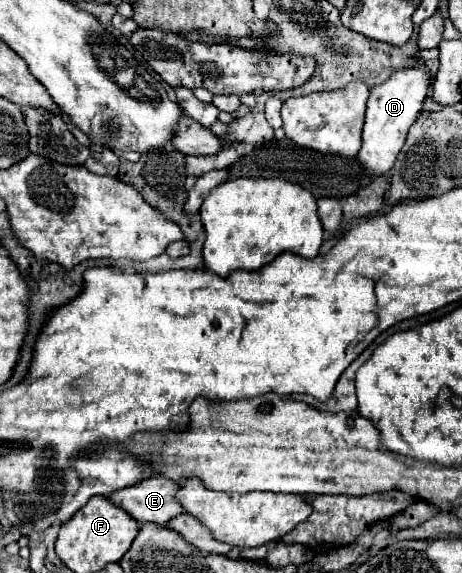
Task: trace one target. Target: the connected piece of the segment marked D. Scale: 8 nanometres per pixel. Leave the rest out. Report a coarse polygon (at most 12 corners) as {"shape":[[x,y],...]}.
{"shape":[[403,69],[371,89],[357,153],[385,175],[423,109],[429,75]]}

